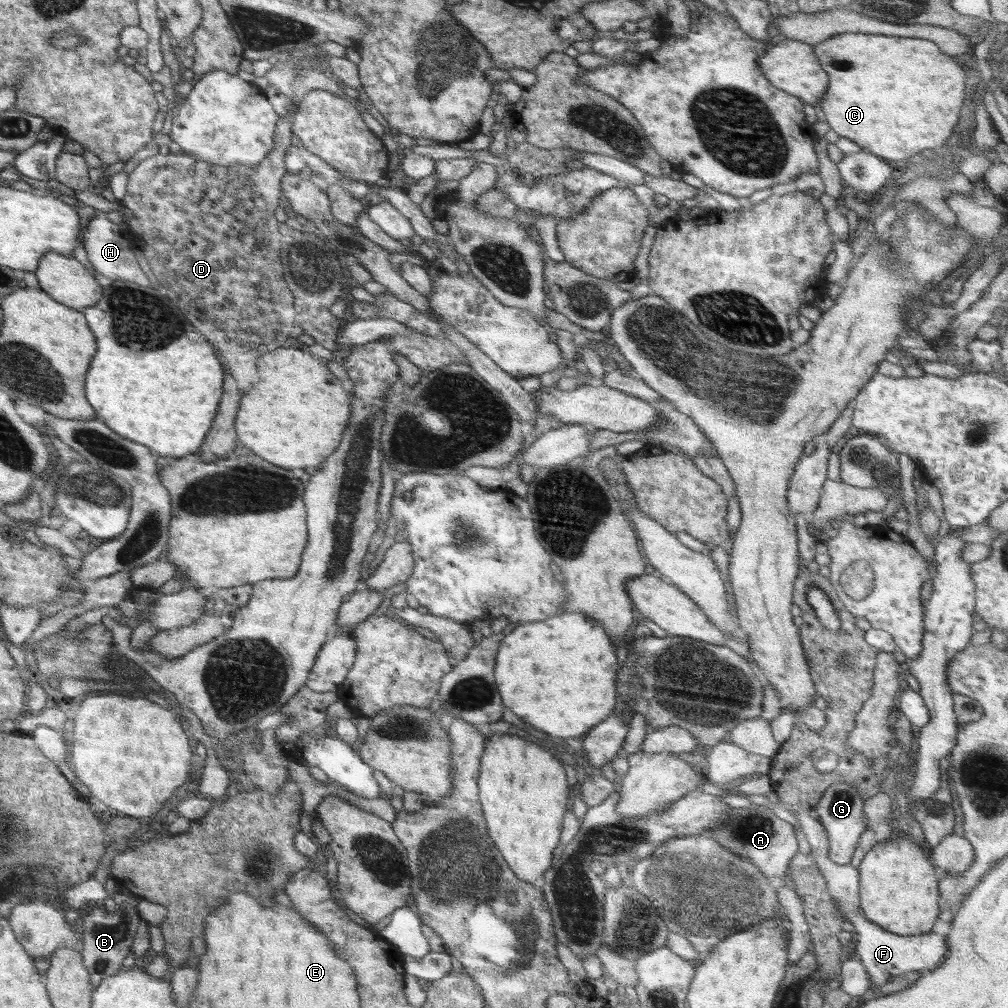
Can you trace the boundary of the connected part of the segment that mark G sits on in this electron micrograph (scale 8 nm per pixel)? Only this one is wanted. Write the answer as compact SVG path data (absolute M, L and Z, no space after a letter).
M836 783L826 790L814 808L817 818L827 830L830 861L838 865L849 865L861 834L866 830L867 818L863 813L862 795L848 783Z

